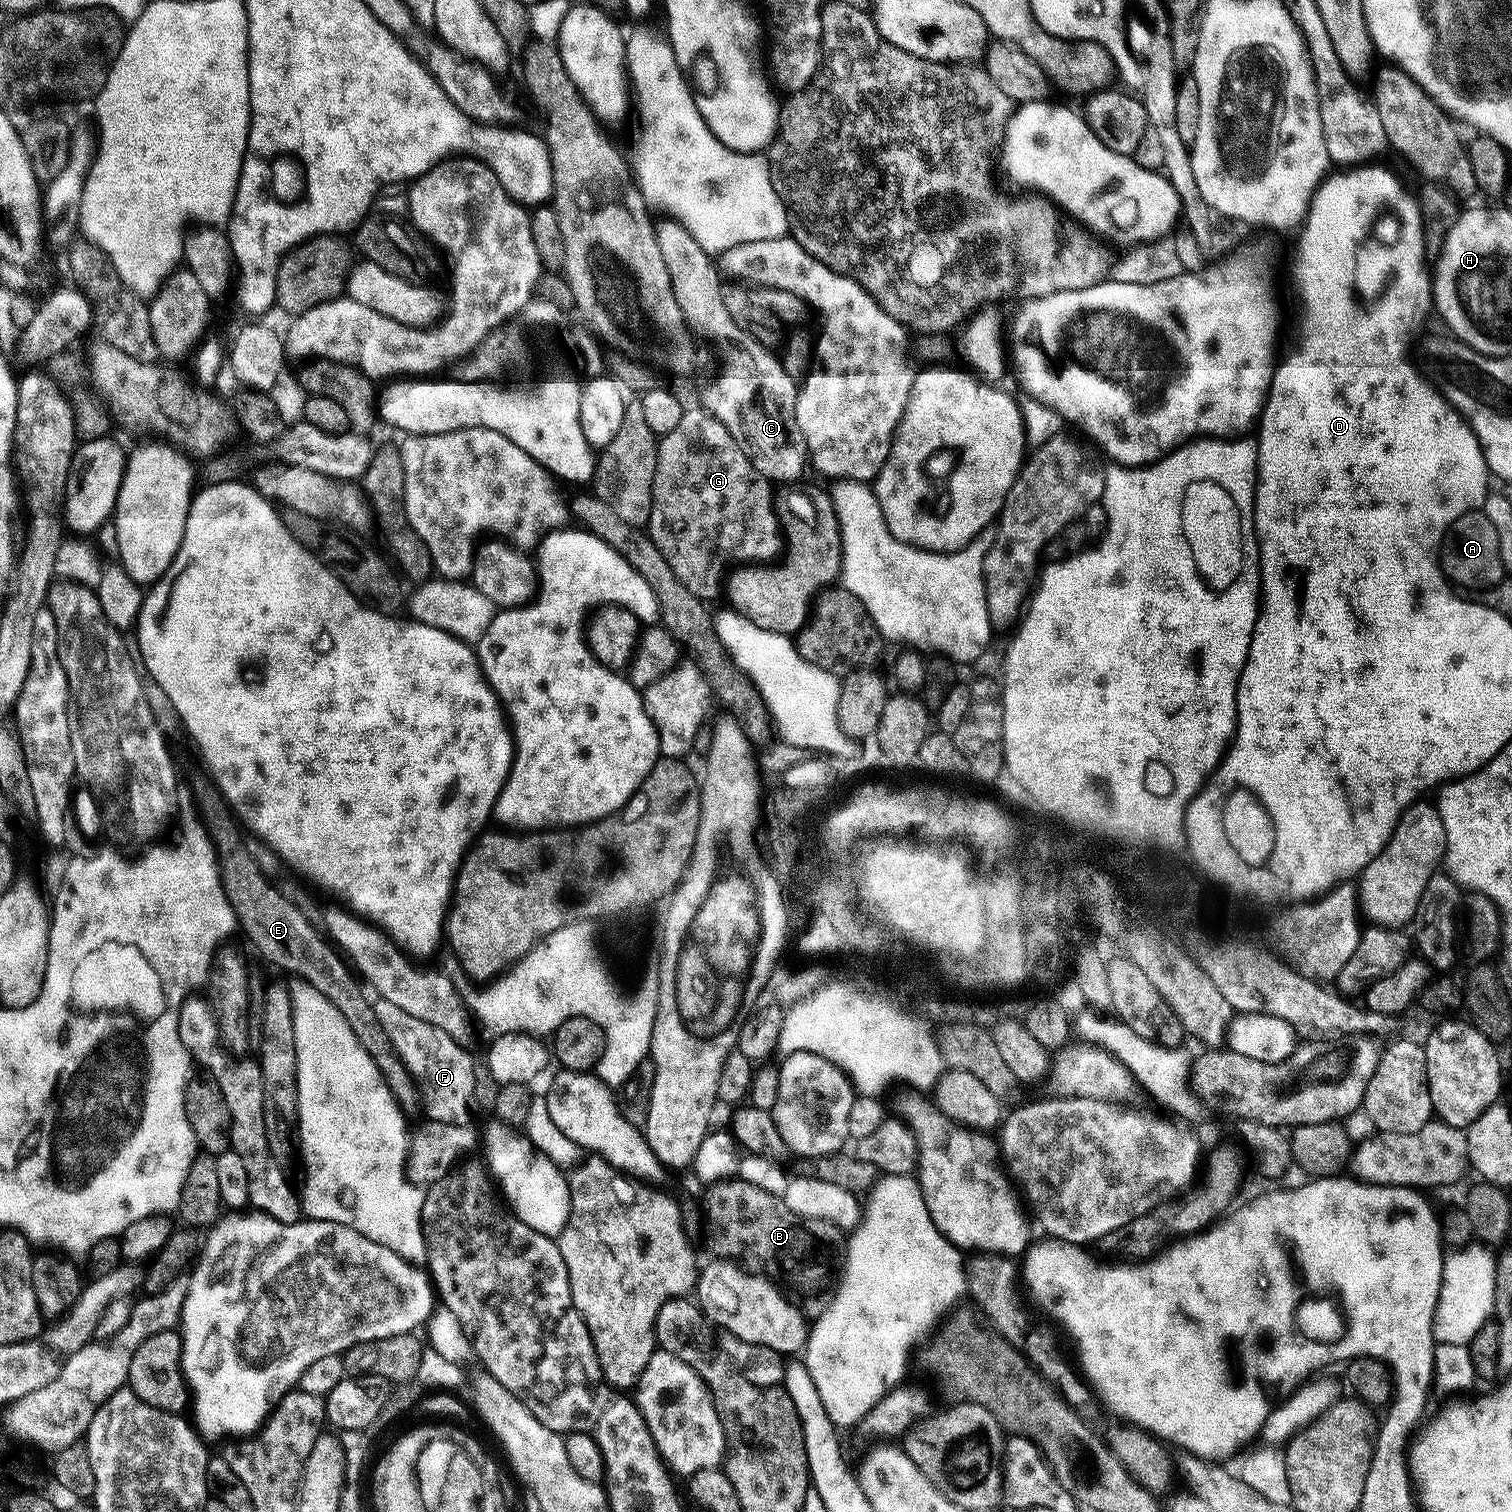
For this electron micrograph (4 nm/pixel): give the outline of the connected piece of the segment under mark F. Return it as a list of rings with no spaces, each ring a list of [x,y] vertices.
[[[377,997],[373,1001],[375,1018],[379,1022],[380,1028],[387,1036],[387,1040],[392,1044],[392,1048],[399,1056],[399,1060],[406,1066],[413,1079],[418,1081],[420,1102],[429,1119],[440,1121],[443,1124],[455,1124],[466,1126],[471,1123],[468,1106],[474,1098],[474,1060],[469,1056],[470,1053],[465,1047],[458,1046],[452,1037],[446,1034],[445,1030],[434,1026],[429,1022],[424,1022],[405,1012],[397,1005],[388,1000]]]

